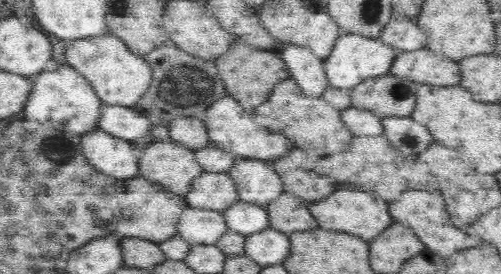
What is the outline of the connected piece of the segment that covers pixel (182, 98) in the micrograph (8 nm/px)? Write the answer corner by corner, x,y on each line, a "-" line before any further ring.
156,47
143,55
152,69
153,81
149,89
133,106
135,111
147,116
151,125
167,125
179,117
200,117
202,113
217,99
226,95
225,85
214,61
200,58
176,47

